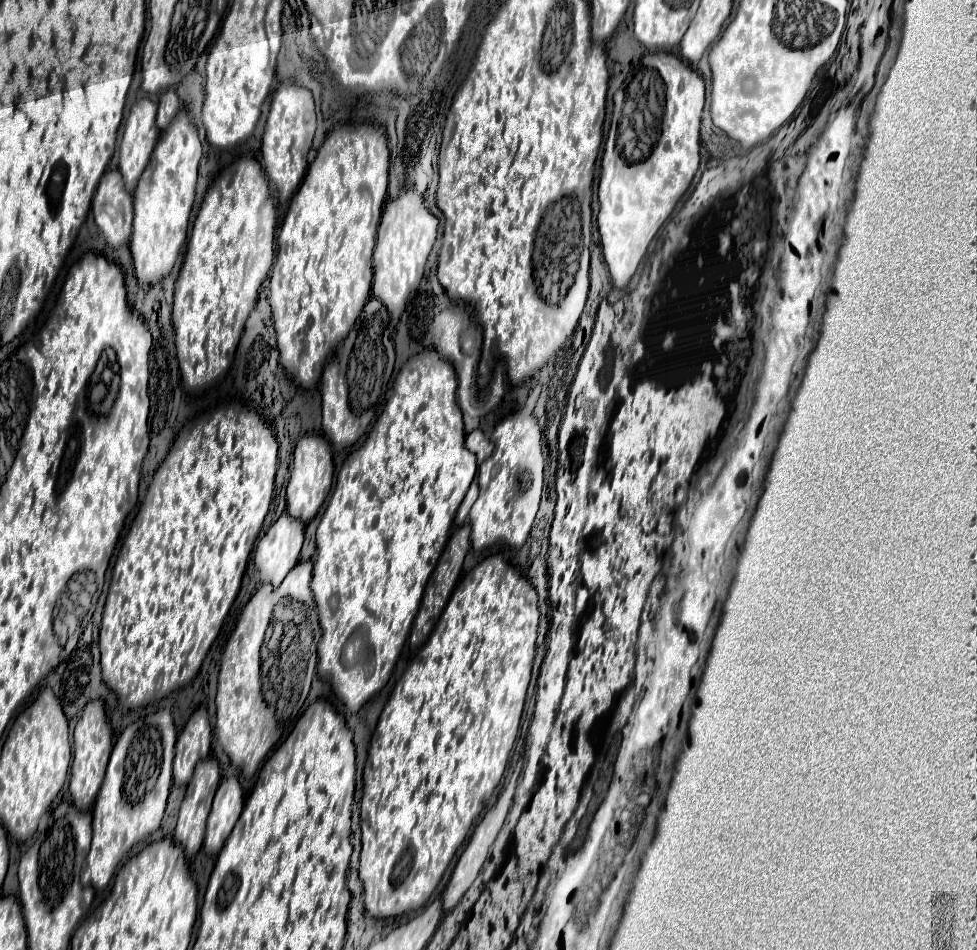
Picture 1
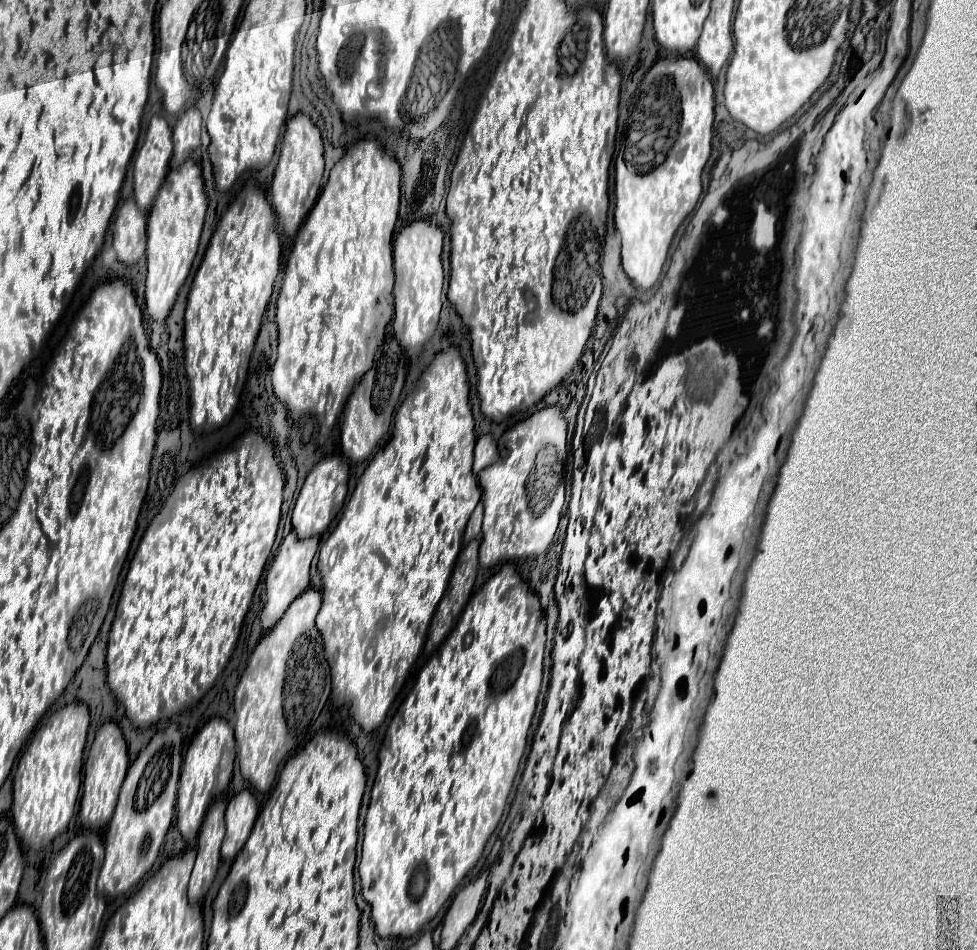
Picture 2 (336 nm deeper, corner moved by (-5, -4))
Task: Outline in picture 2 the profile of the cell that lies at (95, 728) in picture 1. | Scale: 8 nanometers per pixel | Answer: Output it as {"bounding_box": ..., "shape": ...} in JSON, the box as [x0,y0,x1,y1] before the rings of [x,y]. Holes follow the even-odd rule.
{"bounding_box":[80,721,128,829],"shape":[[[106,721],[98,729],[88,759],[84,763],[84,789],[80,801],[80,821],[84,827],[104,829],[108,825],[114,813],[118,791],[126,777],[126,769],[128,769],[128,751],[126,751],[126,741],[122,737],[122,731],[114,721]]]}

